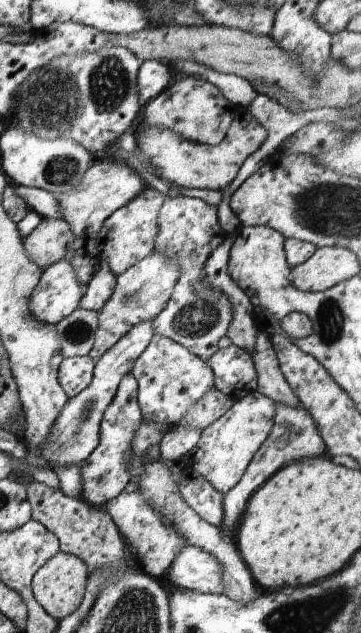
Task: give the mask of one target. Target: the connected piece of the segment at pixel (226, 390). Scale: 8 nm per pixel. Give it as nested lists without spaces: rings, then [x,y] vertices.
[[[231,344],[218,349],[208,364],[215,378],[215,387],[234,402],[257,390],[256,369],[248,351]]]

